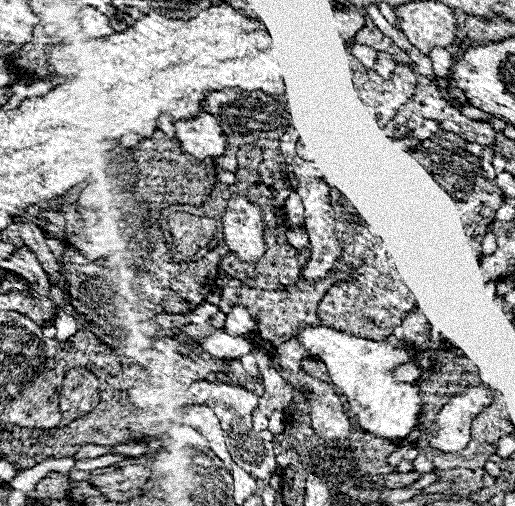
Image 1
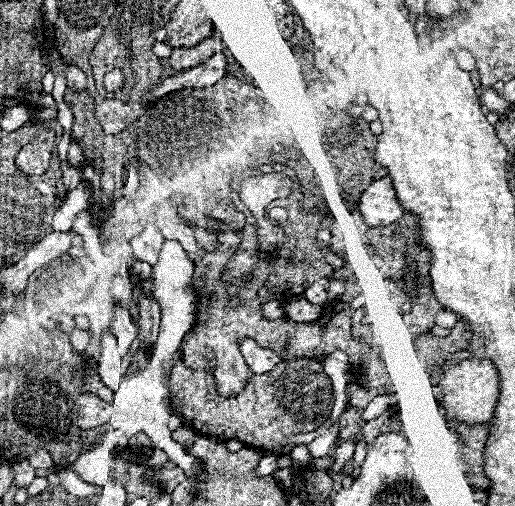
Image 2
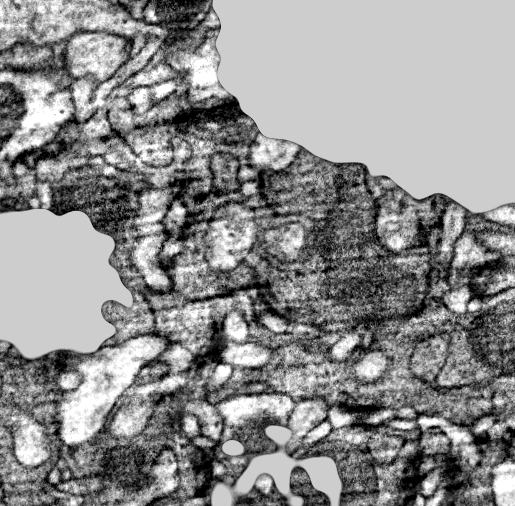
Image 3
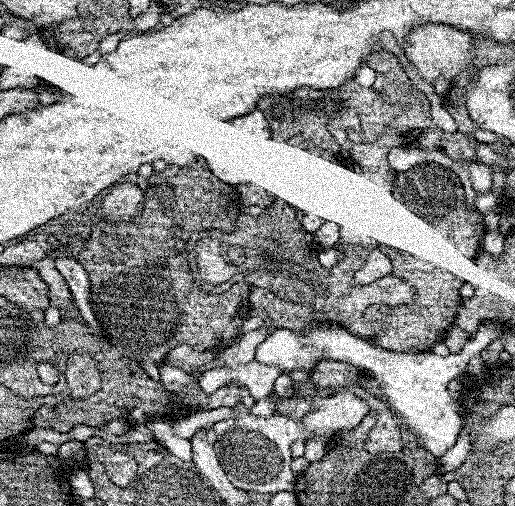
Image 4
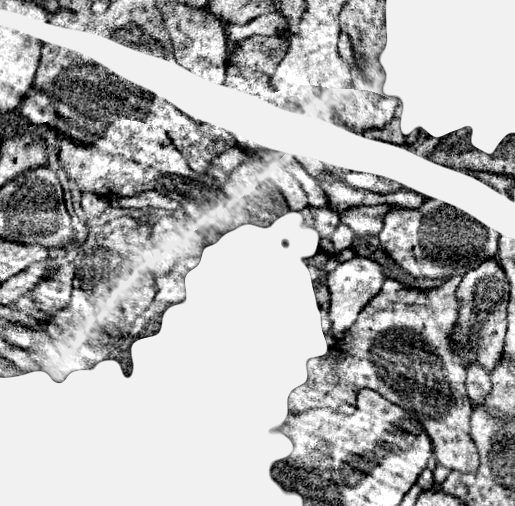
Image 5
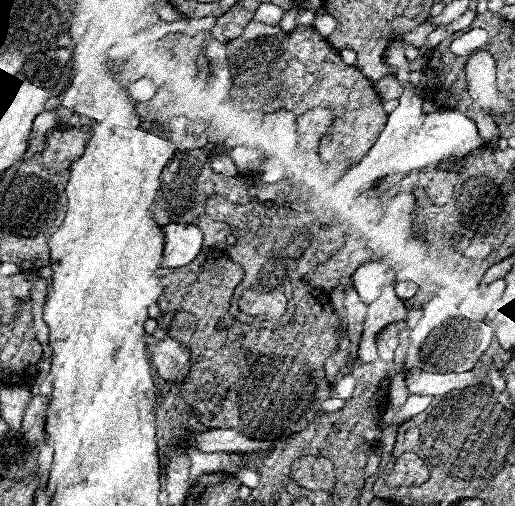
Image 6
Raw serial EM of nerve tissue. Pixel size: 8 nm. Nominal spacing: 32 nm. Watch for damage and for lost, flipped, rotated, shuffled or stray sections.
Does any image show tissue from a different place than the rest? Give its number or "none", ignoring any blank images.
5

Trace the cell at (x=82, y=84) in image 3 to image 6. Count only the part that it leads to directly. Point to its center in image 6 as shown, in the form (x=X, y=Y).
(x=168, y=12)

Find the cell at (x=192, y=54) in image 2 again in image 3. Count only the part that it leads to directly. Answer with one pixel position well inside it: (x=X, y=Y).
(x=468, y=252)

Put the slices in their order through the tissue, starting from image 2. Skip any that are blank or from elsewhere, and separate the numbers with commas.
2, 4, 6, 1, 3

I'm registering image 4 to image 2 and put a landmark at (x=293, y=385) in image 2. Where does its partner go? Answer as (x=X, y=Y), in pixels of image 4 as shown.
(x=418, y=206)

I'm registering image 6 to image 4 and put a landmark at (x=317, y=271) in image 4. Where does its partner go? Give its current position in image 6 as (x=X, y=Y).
(x=279, y=190)

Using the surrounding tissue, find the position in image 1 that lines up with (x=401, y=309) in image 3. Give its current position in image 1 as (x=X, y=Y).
(x=93, y=317)

